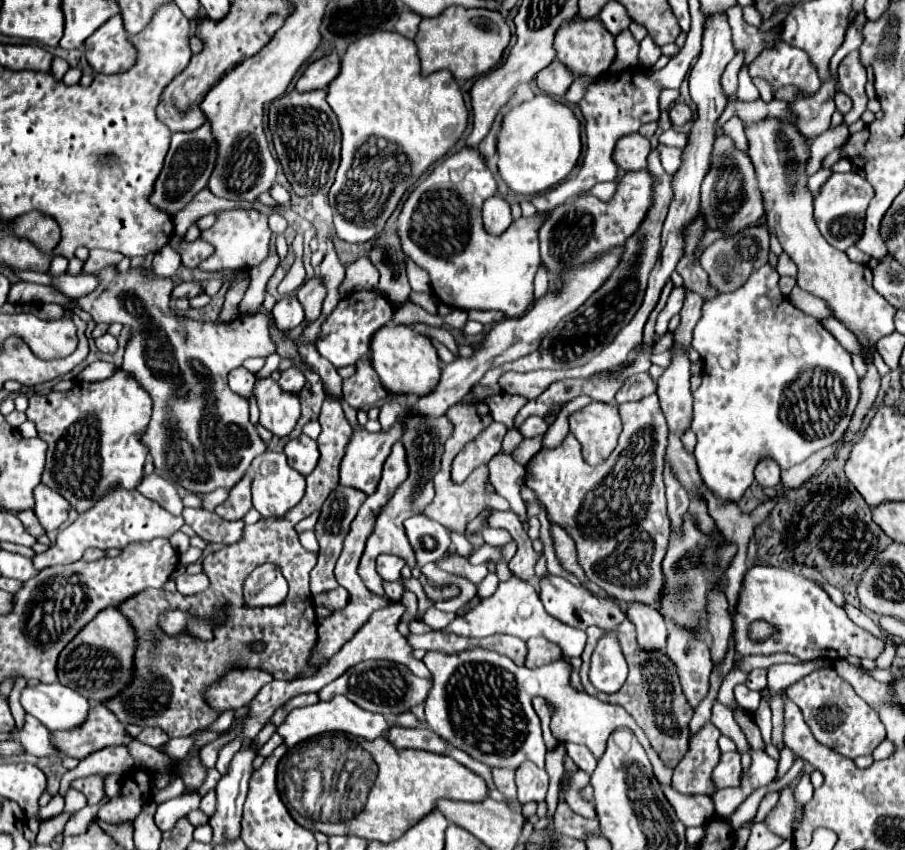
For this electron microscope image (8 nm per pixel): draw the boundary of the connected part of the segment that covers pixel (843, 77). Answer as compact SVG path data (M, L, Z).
M859 52L847 54L839 64L839 82L841 90L853 98L851 112L843 118L843 124L849 126L861 118L861 114L867 110L867 96L865 96L865 68L859 60Z

